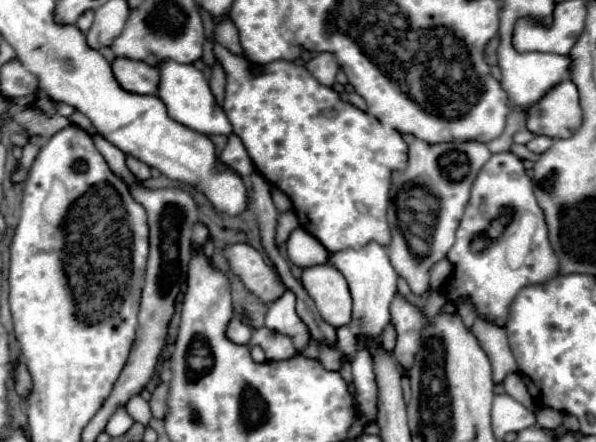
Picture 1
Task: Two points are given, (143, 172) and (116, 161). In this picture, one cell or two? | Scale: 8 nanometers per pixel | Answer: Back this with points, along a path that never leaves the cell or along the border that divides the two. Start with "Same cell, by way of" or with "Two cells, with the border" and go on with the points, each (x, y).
Two cells, with the border (126, 155), (125, 162), (127, 168), (129, 168), (129, 170), (133, 173), (133, 176), (135, 176), (135, 178), (139, 182)

